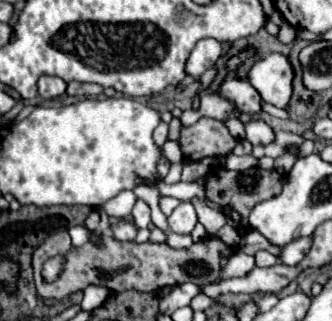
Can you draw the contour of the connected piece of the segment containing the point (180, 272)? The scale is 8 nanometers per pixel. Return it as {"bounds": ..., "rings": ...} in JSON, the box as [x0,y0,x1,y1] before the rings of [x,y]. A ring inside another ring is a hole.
{"bounds":[32,230,232,300],"rings":[[[60,230],[60,232],[50,234],[46,240],[42,240],[32,254],[34,284],[36,284],[36,292],[40,298],[56,298],[56,300],[66,298],[74,292],[80,292],[86,286],[104,286],[112,292],[124,292],[130,288],[138,292],[158,292],[164,286],[176,286],[184,282],[192,282],[200,286],[200,284],[214,282],[216,276],[220,274],[220,252],[226,256],[232,254],[232,250],[226,244],[222,244],[218,238],[212,238],[212,236],[192,244],[186,250],[170,248],[166,242],[164,244],[118,242],[110,234],[102,234],[100,244],[86,242],[80,248],[72,248],[68,232]],[[56,254],[66,256],[66,268],[56,282],[46,284],[40,276],[40,270],[42,270],[42,264]]]}

